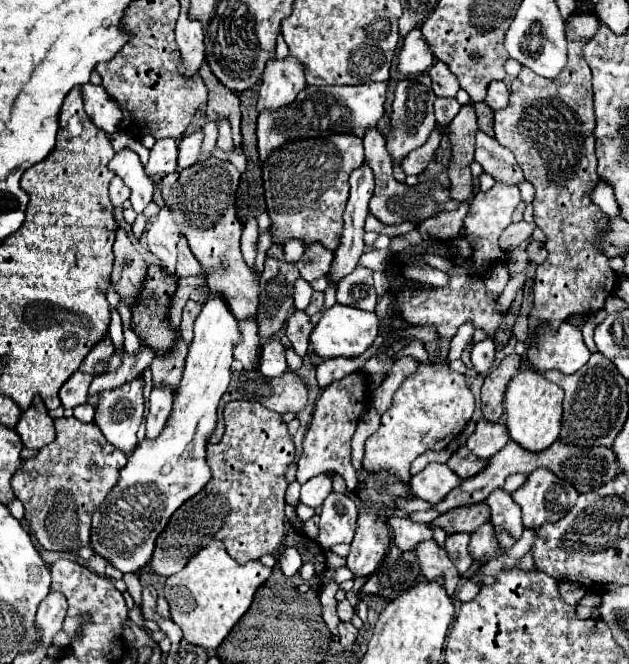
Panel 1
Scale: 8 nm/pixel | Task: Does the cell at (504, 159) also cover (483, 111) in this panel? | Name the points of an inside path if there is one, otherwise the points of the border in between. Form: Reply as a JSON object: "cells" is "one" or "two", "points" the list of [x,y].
{"cells":"two","points":[[479,129],[482,130],[482,132],[488,134],[488,136],[493,136]]}

